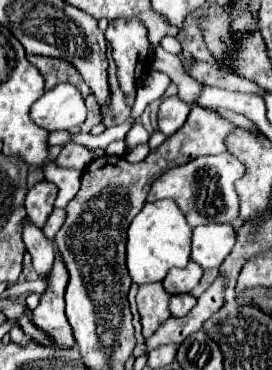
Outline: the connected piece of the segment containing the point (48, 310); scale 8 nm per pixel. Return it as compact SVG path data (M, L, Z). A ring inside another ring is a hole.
M61 253L55 255L53 269L45 277L45 281L47 281L47 291L41 295L37 309L33 309L33 321L53 341L57 341L63 347L71 347L73 331L69 329L69 323L65 317L65 299L63 299L67 283L69 283L69 273Z

